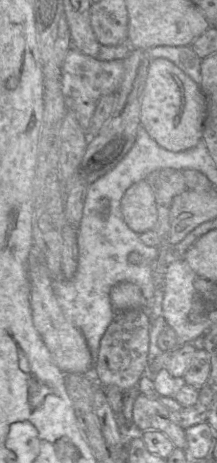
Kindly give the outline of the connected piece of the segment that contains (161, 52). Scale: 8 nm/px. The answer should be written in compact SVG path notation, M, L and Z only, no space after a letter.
M157 46L147 49L151 59L164 58L175 64L197 85L201 85L201 61L191 46Z

